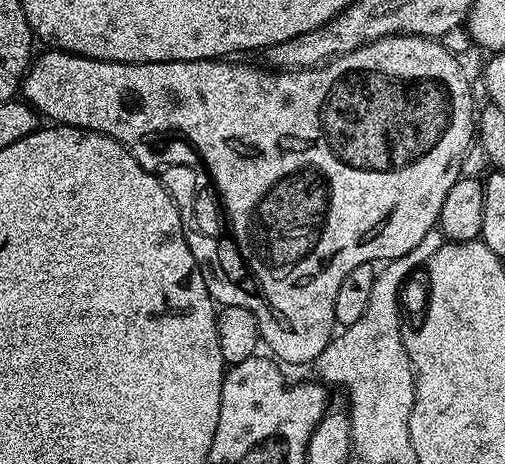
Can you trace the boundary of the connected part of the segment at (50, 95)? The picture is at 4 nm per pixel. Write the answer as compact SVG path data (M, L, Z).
M395 34L389 38L379 38L373 42L365 42L359 46L354 52L343 54L340 58L333 58L332 61L324 63L322 66L316 66L313 70L270 70L256 66L243 66L242 63L236 62L240 60L205 60L203 62L103 62L102 60L94 60L93 58L83 58L81 54L67 54L65 50L45 49L45 54L37 53L33 57L28 73L25 74L22 83L22 98L27 102L37 115L48 117L47 121L52 124L62 126L80 126L83 130L93 130L99 134L104 134L108 130L112 130L112 139L116 142L121 142L124 138L142 138L142 130L192 130L192 142L200 145L199 155L203 162L203 169L207 171L211 185L214 187L215 193L218 195L223 213L226 215L227 225L230 227L230 238L234 243L235 249L238 251L239 257L243 258L244 265L254 268L257 274L261 274L262 280L265 283L268 298L272 298L272 303L275 306L280 306L280 314L282 315L282 324L280 325L280 336L272 336L272 342L267 349L281 363L293 362L294 365L300 366L303 362L312 364L322 352L325 343L331 341L334 337L334 331L337 329L336 317L334 316L334 295L338 293L338 284L342 284L342 279L345 278L346 272L351 272L352 269L358 268L358 264L373 264L383 263L385 260L391 260L400 256L405 256L412 248L421 243L422 238L428 232L434 229L439 223L440 213L442 212L442 200L446 200L446 192L450 192L450 188L454 188L454 184L462 177L462 170L459 170L460 161L464 158L464 153L471 148L472 142L474 146L474 135L477 133L478 126L474 121L474 110L472 114L472 86L468 83L468 78L464 75L464 70L460 67L460 62L444 47L443 41L434 38L419 38L413 34Z

